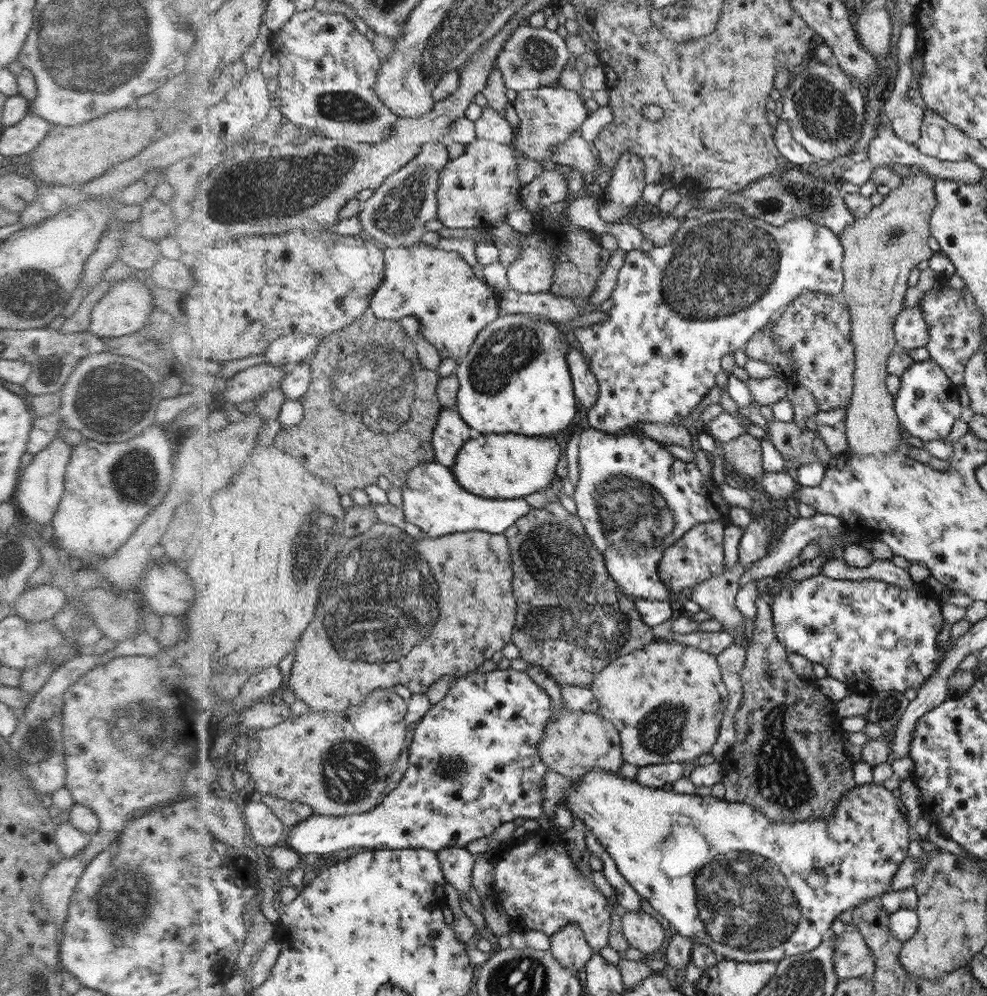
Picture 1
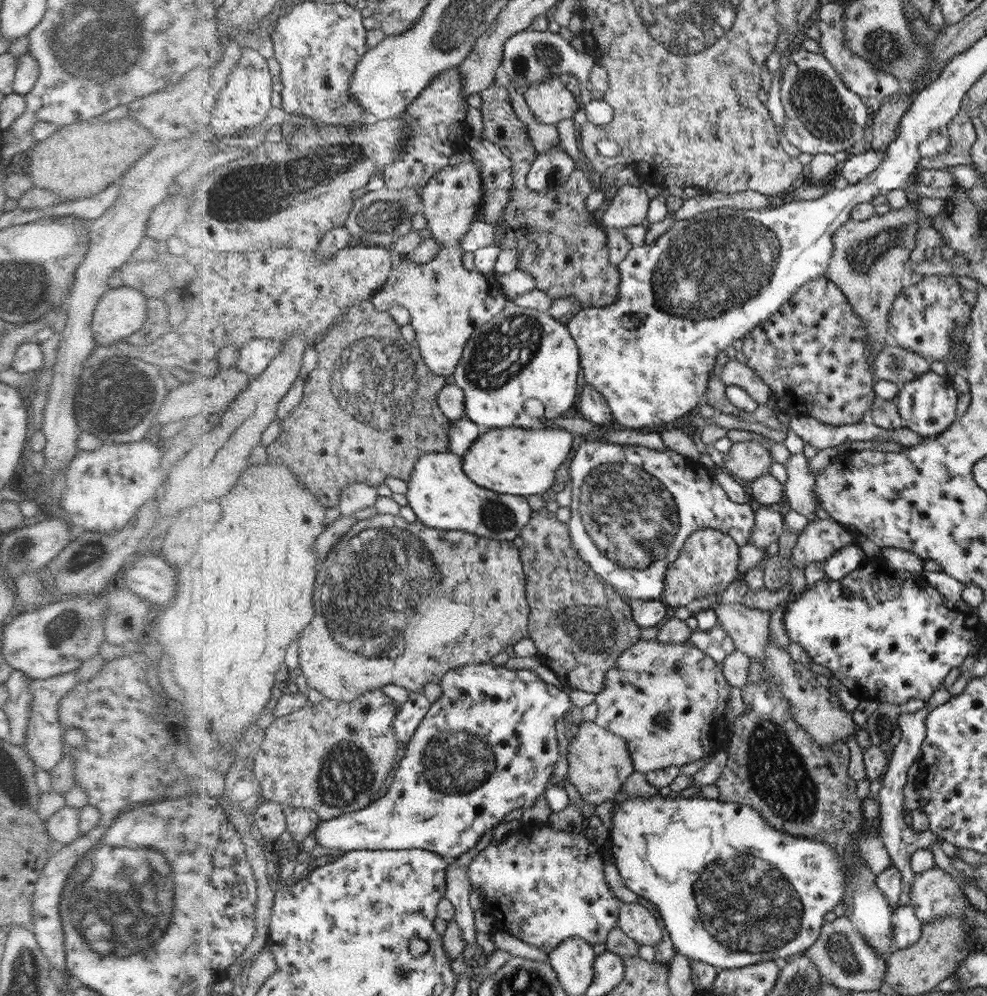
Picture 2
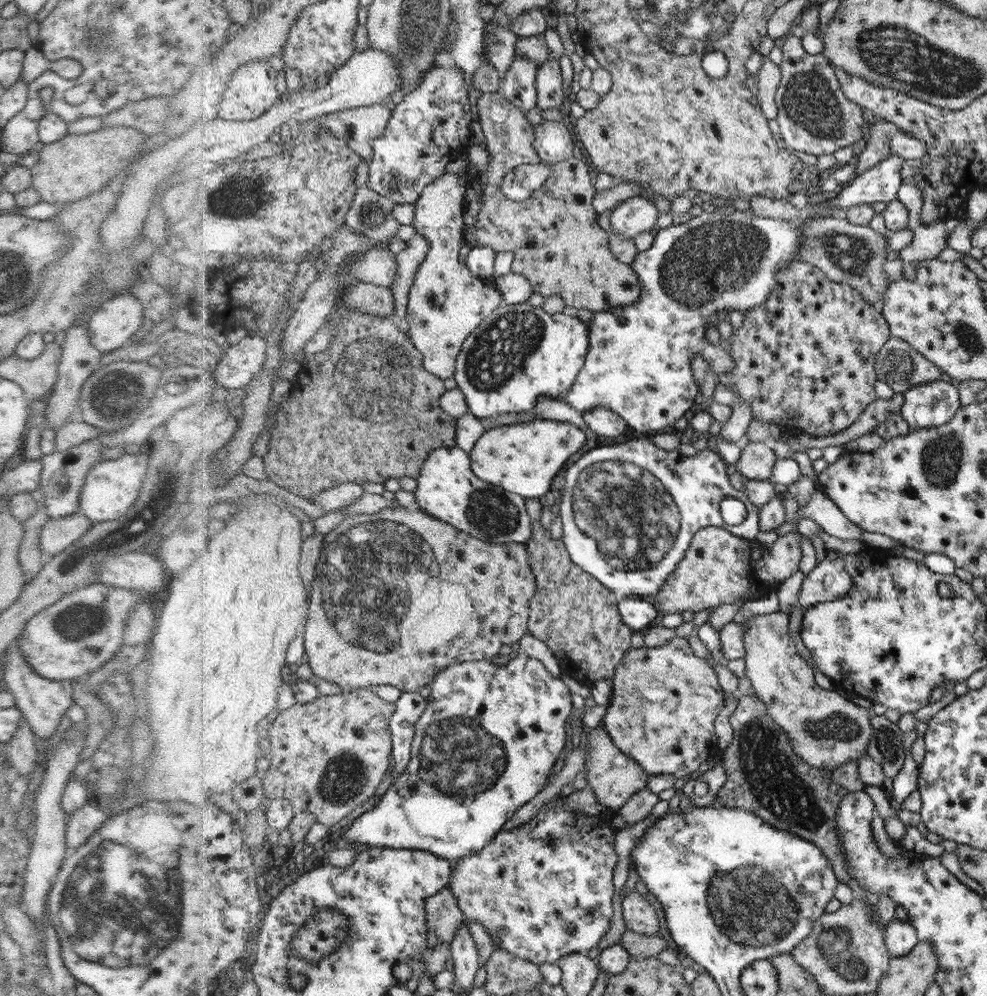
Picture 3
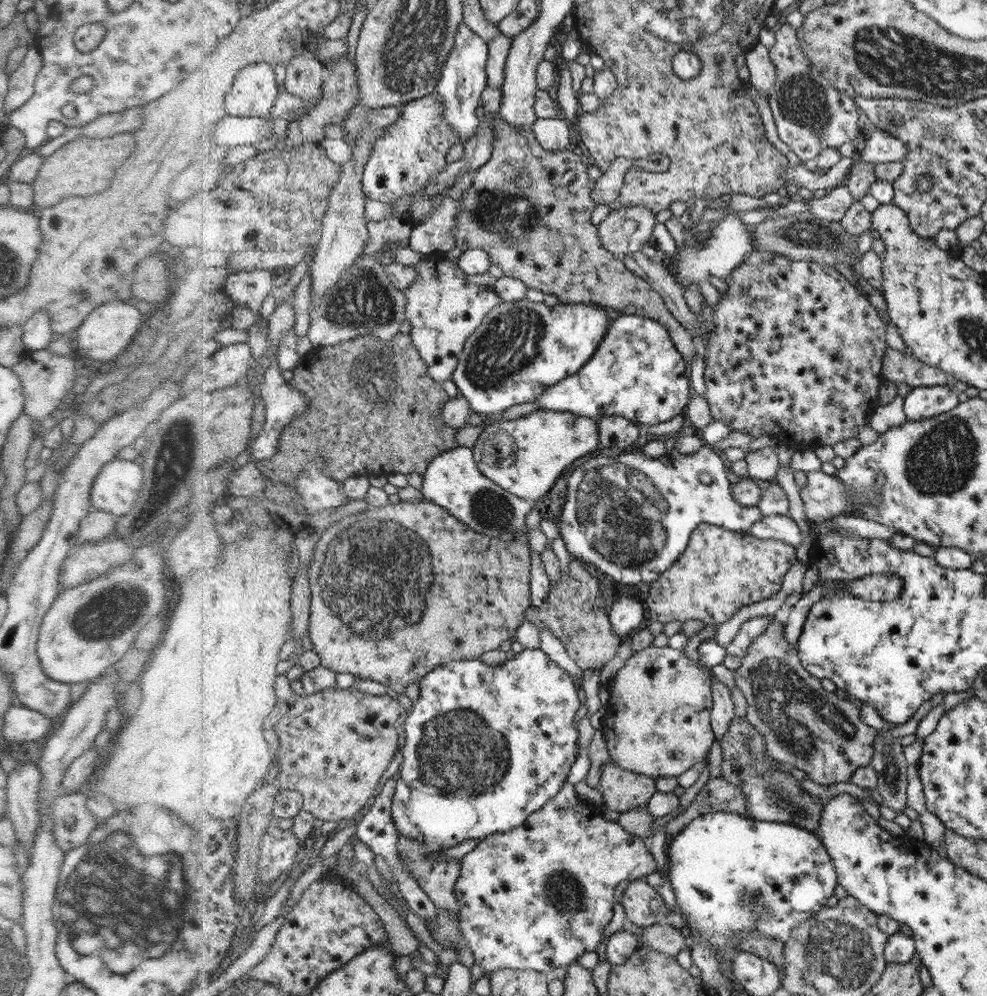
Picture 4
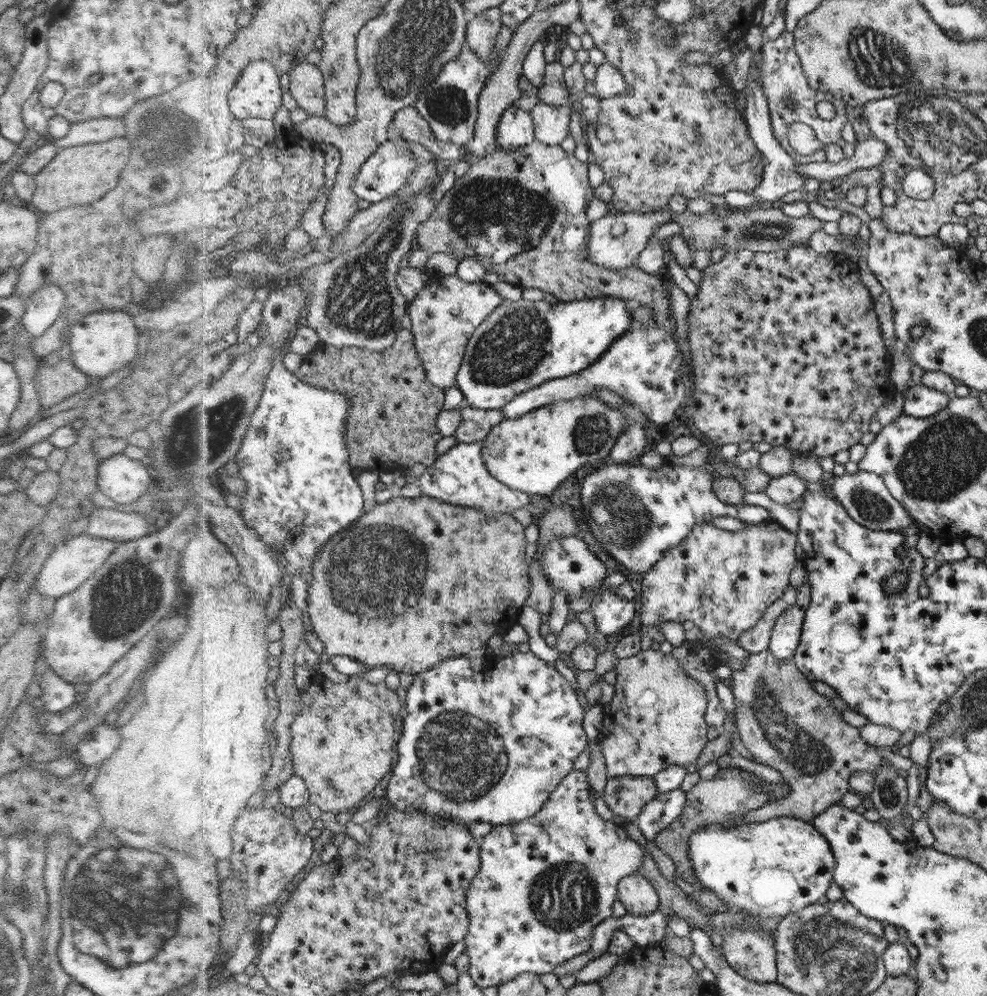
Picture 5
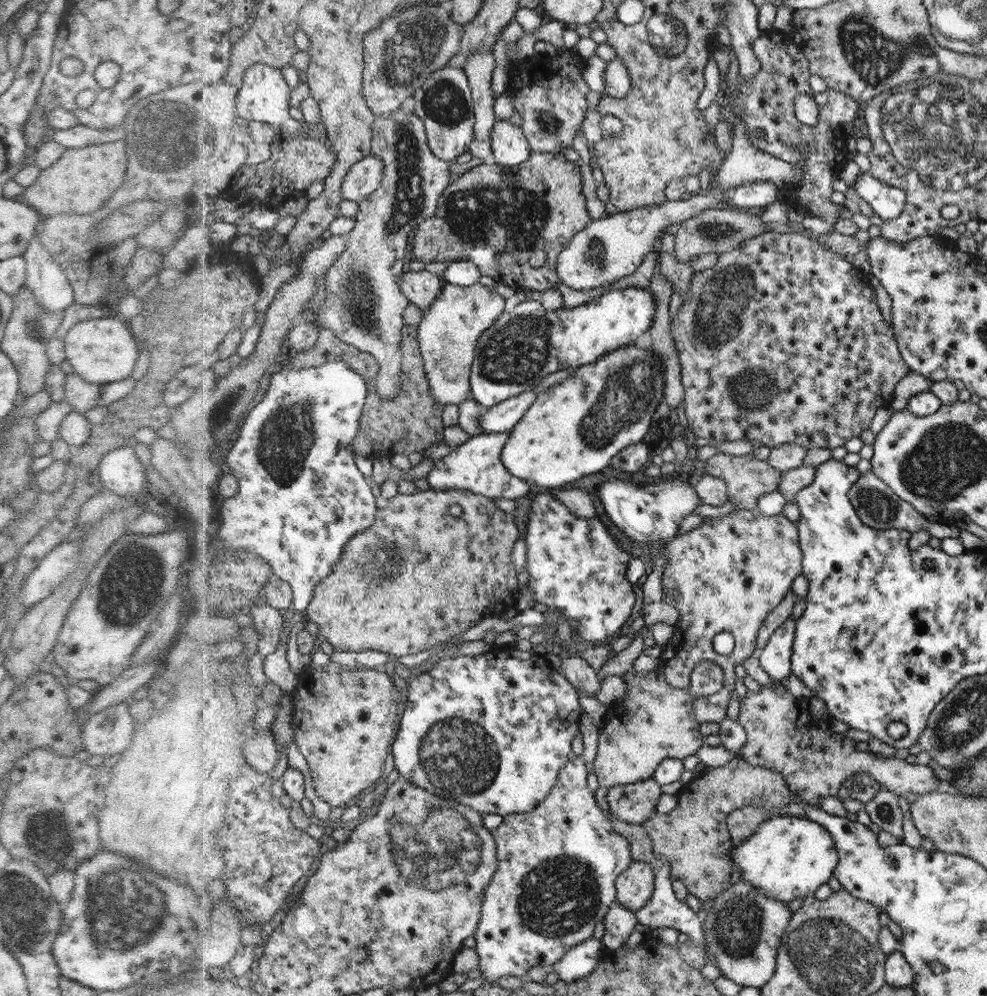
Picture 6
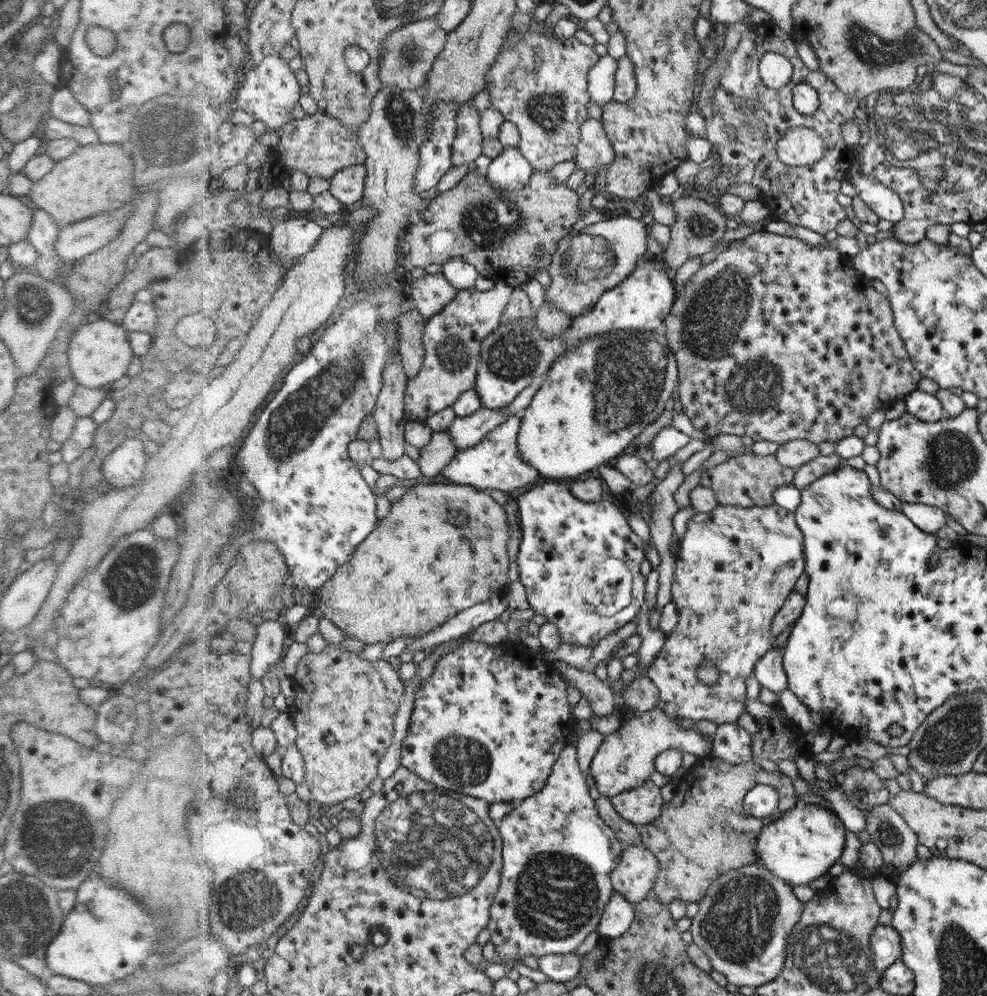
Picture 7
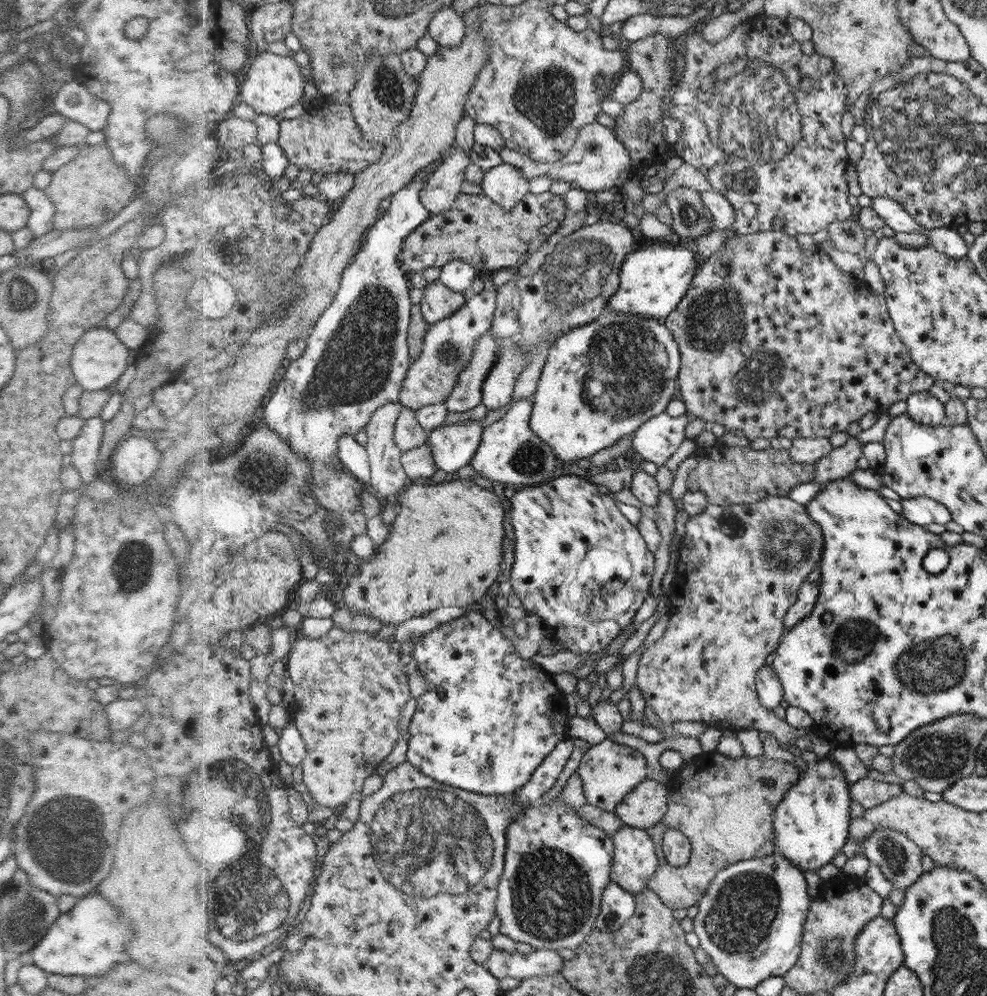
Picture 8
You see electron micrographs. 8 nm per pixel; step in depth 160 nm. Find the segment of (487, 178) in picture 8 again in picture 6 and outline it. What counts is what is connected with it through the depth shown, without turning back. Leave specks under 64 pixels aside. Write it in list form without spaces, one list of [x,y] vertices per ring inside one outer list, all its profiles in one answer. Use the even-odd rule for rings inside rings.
[[[509,120],[495,121],[491,132],[491,149],[494,164],[506,170],[520,167],[532,155],[523,128],[511,124]]]

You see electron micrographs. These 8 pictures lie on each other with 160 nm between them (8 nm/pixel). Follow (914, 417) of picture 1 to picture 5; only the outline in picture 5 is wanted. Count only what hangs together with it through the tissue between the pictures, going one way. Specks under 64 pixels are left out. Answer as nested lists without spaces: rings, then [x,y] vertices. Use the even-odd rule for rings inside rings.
[[[916,385],[906,390],[903,412],[913,417],[928,417],[940,412],[951,399],[950,395],[935,388]]]

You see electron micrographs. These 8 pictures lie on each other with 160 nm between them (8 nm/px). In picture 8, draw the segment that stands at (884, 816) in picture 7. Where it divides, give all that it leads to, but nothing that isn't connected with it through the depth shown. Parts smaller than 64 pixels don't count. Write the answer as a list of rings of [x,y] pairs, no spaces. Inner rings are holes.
[[[890,827],[875,828],[861,846],[869,862],[880,867],[895,888],[906,890],[924,871],[922,849],[906,833]]]

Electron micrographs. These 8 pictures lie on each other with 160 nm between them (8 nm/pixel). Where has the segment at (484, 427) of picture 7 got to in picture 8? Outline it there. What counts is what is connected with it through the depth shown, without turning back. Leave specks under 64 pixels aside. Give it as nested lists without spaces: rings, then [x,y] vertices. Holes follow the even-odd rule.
[[[480,421],[444,425],[430,433],[429,441],[436,462],[446,474],[468,466],[481,445],[484,428]]]

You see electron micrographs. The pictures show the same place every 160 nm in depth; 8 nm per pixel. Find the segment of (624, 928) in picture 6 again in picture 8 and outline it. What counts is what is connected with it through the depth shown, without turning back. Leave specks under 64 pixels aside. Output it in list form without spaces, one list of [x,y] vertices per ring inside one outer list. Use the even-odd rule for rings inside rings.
[[[613,880],[601,896],[601,912],[597,917],[598,930],[612,932],[618,930],[635,911],[635,895],[624,890]]]

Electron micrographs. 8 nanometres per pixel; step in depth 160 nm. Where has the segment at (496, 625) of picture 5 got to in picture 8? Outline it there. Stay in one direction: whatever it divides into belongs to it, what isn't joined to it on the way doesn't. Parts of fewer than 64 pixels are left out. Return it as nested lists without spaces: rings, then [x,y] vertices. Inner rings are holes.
[[[469,479],[434,486],[413,484],[402,492],[398,501],[398,516],[391,525],[388,540],[370,559],[362,560],[349,583],[343,585],[345,606],[399,628],[406,621],[442,606],[469,607],[482,600],[496,582],[502,564],[504,508],[493,489],[484,489]]]

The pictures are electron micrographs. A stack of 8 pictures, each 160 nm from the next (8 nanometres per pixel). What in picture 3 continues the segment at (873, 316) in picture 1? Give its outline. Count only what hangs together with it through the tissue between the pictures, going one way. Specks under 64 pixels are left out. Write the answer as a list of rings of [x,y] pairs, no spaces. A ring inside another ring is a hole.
[[[830,216],[806,220],[801,228],[801,237],[803,243],[797,260],[817,265],[834,281],[845,282],[858,289],[858,293],[862,293],[870,304],[883,303],[890,283],[885,271],[886,256],[890,250],[888,236],[874,232],[869,225],[851,224],[843,216]]]

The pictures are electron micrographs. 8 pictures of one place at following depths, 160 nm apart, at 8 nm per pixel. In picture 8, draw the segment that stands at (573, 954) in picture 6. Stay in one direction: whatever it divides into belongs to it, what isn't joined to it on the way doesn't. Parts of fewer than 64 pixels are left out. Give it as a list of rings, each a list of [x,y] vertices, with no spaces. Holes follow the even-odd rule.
[[[495,948],[484,964],[498,979],[511,976],[512,978],[530,978],[532,976],[550,976],[555,972],[564,973],[565,960],[558,951],[535,949],[526,955],[518,951],[502,952]]]

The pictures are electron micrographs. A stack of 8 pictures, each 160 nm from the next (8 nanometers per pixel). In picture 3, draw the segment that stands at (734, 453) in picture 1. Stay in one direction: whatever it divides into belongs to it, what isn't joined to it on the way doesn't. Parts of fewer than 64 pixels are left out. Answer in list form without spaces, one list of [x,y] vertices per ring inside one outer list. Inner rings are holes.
[[[746,443],[734,469],[740,471],[745,480],[768,481],[773,474],[776,452],[764,443]]]

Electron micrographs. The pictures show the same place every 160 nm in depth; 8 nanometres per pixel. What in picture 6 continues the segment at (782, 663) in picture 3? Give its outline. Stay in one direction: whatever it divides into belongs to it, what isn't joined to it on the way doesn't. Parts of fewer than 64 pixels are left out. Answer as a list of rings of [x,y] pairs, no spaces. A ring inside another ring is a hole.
[[[774,681],[774,688],[763,686],[760,692],[754,693],[747,690],[744,700],[740,703],[740,716],[737,721],[745,728],[746,742],[742,747],[740,757],[748,764],[757,767],[766,767],[776,773],[780,773],[798,801],[790,801],[788,806],[772,809],[761,809],[758,807],[744,807],[734,811],[729,815],[728,827],[732,845],[738,845],[742,841],[752,836],[760,825],[772,817],[788,815],[792,817],[804,817],[805,806],[803,804],[811,804],[820,807],[820,796],[839,796],[843,794],[844,783],[850,776],[857,773],[867,773],[872,776],[886,791],[895,792],[897,795],[906,795],[908,792],[931,793],[940,790],[940,783],[944,782],[936,778],[934,772],[927,765],[919,765],[917,763],[910,764],[904,759],[896,757],[885,758],[880,755],[871,754],[869,751],[858,751],[855,749],[855,741],[848,739],[845,734],[836,733],[828,726],[828,721],[821,722],[812,719],[811,712],[808,710],[808,704],[800,704],[800,697],[796,698],[790,694],[787,689],[786,681]]]

